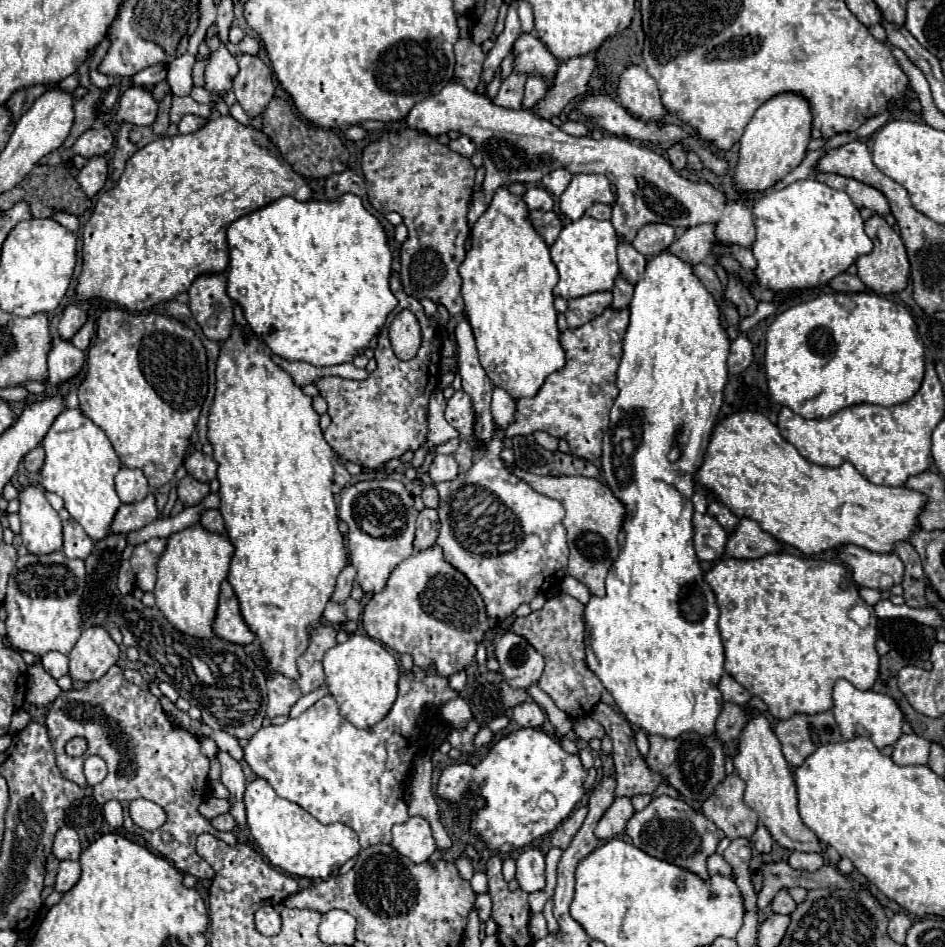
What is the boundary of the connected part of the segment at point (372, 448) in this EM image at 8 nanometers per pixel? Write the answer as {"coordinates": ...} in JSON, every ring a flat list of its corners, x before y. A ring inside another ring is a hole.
{"coordinates":[[392,275,390,289,398,299,398,307,386,319,386,327,378,335,378,345,374,351,374,359,378,367,364,381,352,381,342,377,320,377,314,385,320,395,328,403,328,415,332,417,332,425,324,431,324,439,328,445,346,461,352,461,364,469,382,469,386,461,394,457,402,457,408,449,416,451,420,443,426,439,426,415,428,415,428,397,438,385,440,371,440,333,436,319,424,315,422,305,404,295,400,281],[410,309,420,327,422,327,422,343,418,355,410,361,402,361,392,353,388,339,388,325,402,311]]}

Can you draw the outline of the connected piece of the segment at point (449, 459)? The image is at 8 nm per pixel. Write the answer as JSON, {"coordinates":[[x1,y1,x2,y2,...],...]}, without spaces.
{"coordinates":[[436,455,432,465,430,465,430,477,434,483,442,483,442,481,450,481,458,475,458,463,452,455]]}

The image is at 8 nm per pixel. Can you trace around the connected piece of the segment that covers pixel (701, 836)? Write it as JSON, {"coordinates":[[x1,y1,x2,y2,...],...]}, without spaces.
{"coordinates":[[668,795,654,797,646,809,636,811,626,825,626,835,644,853,684,867,704,879,708,879,706,859,716,851,718,841,724,837,724,833,708,817,694,811,682,799,672,799]]}

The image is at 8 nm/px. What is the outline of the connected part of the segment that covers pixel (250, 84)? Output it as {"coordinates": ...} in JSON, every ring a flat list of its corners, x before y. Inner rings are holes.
{"coordinates":[[242,55,240,73,234,77,234,93,248,117,256,117,264,111,274,97,274,79,268,65,260,57]]}

